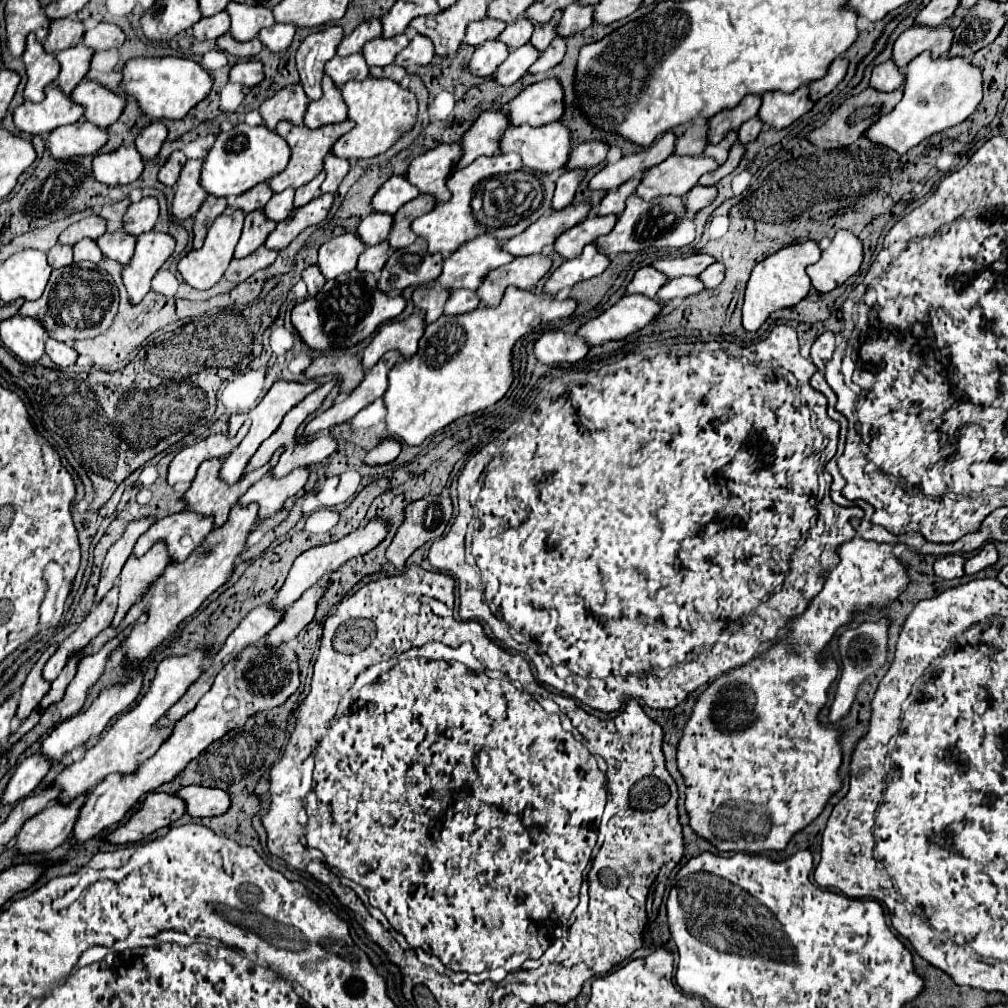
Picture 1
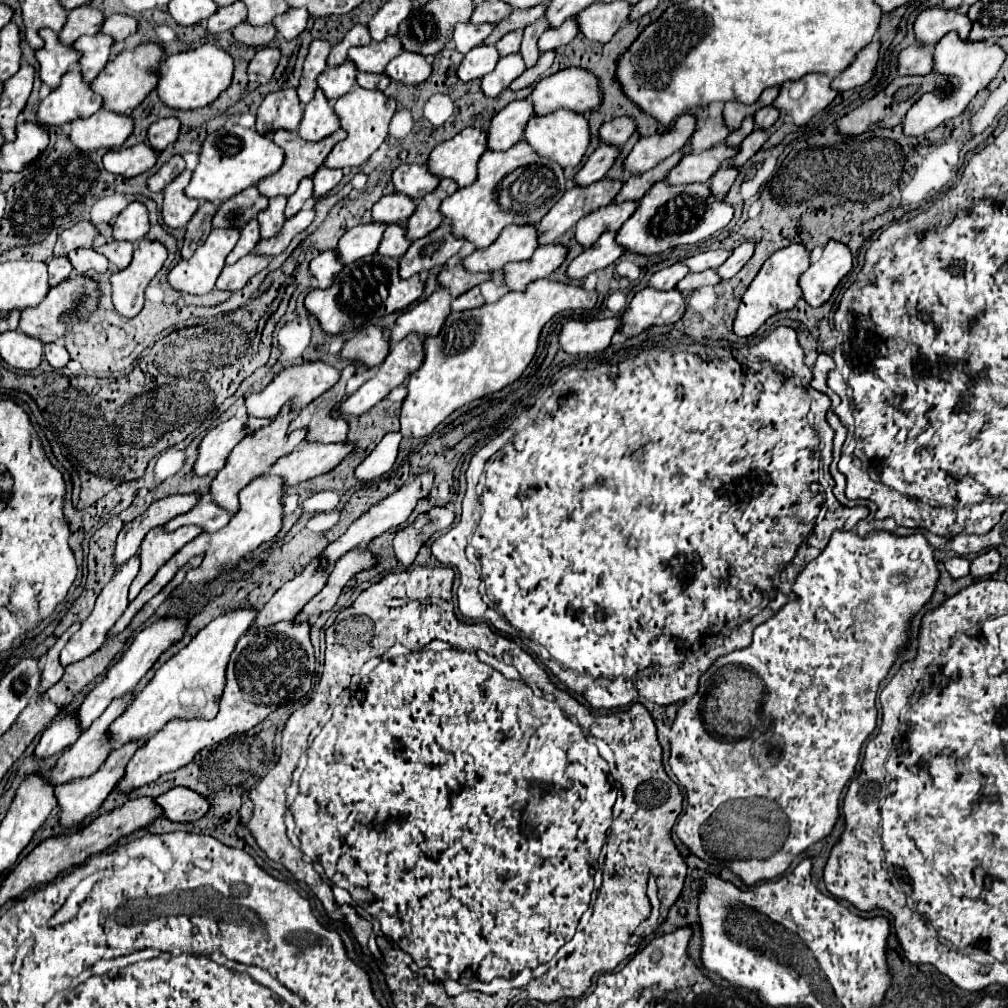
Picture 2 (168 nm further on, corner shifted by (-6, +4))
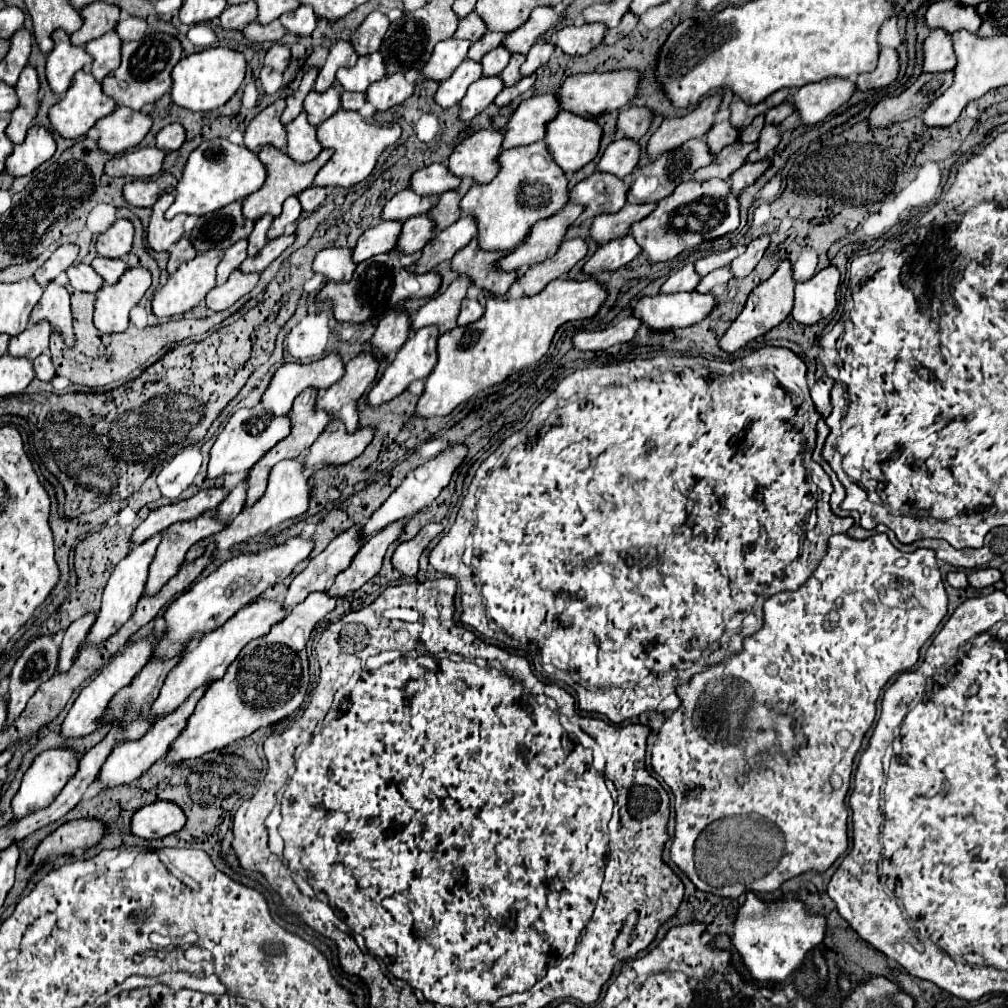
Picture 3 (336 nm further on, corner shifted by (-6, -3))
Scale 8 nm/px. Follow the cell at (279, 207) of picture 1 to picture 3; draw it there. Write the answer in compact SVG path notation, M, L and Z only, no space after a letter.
M263 215L261 219L257 219L255 229L249 235L249 255L255 255L255 253L259 253L265 247L267 231L269 231L271 223L273 223L273 215Z

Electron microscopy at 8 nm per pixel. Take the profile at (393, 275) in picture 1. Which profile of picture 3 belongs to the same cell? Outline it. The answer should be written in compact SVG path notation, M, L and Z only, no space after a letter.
M461 215L457 223L437 233L421 251L421 259L417 261L415 273L429 273L439 263L449 261L459 249L463 249L477 235L477 225L469 215Z

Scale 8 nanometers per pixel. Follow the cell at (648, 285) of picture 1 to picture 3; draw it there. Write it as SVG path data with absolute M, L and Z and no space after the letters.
M687 263L681 271L677 271L675 275L671 275L663 285L661 291L663 293L679 293L679 291L693 291L697 287L701 277L697 277L693 263Z

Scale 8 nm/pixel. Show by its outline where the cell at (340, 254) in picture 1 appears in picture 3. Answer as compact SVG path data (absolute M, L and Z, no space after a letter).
M383 221L367 229L353 249L353 263L361 263L373 255L391 251L393 239L397 239L397 231L401 231L401 221Z

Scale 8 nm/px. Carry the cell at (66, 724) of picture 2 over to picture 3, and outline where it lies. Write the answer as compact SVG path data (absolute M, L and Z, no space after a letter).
M147 635L141 641L135 641L133 645L129 645L123 653L117 653L107 667L103 667L103 671L99 671L99 675L81 689L79 697L75 699L73 707L69 709L63 725L61 725L61 737L63 739L77 739L77 737L85 737L89 733L93 733L97 729L97 721L101 719L101 715L105 713L105 707L109 703L109 699L125 685L129 685L133 681L133 677L141 671L141 667L145 667L145 663L151 657L151 647L153 647L153 635Z

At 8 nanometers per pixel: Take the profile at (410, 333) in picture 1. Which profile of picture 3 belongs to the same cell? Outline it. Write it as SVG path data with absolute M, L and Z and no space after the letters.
M455 279L445 293L431 297L415 315L411 315L411 331L417 331L427 325L439 327L439 333L447 333L457 325L457 315L461 301L467 293L469 279Z

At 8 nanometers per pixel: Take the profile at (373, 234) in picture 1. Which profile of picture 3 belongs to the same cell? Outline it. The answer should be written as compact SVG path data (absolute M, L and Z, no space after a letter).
M405 189L405 191L397 193L391 201L387 201L387 205L381 211L381 219L383 221L389 221L389 219L391 221L405 221L409 217L427 213L429 207L433 207L431 199L417 197L413 191Z

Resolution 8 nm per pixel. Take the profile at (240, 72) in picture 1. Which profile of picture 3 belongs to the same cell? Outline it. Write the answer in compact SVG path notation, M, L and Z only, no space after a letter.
M275 43L275 45L271 45L271 49L265 55L265 67L283 73L285 67L287 67L287 63L289 63L289 57L291 57L289 49L285 45Z

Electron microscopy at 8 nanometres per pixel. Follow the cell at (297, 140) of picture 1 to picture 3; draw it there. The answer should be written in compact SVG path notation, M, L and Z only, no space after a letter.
M265 145L261 151L259 151L259 159L265 163L265 167L269 167L269 179L265 181L265 187L261 187L261 191L255 191L253 195L249 195L249 199L243 201L243 215L247 219L253 219L257 221L261 215L269 213L273 217L277 217L281 213L281 207L283 207L283 201L291 195L299 195L301 191L305 191L307 187L313 185L313 179L315 175L319 173L319 169L329 161L329 157L333 155L333 149L323 149L317 159L313 161L307 161L307 163L299 163L295 159L291 159L285 151L273 147L273 145Z

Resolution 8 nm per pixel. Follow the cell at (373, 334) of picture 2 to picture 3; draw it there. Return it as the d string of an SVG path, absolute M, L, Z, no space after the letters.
M387 311L379 321L369 345L373 351L381 351L387 359L391 359L409 337L409 315L403 311Z

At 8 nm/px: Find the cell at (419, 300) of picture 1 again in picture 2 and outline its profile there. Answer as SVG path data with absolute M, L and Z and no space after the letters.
M457 260L455 264L447 264L441 274L439 274L439 282L441 286L447 286L451 290L451 296L461 296L463 292L471 290L473 286L479 286L481 282L491 280L491 274L473 274L467 272L461 264L461 260Z

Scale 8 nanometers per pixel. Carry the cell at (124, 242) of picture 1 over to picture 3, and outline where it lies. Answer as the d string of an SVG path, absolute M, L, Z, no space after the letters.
M95 257L91 261L91 267L105 279L105 283L113 285L119 281L119 277L125 273L127 263L123 259L109 259L109 257Z

